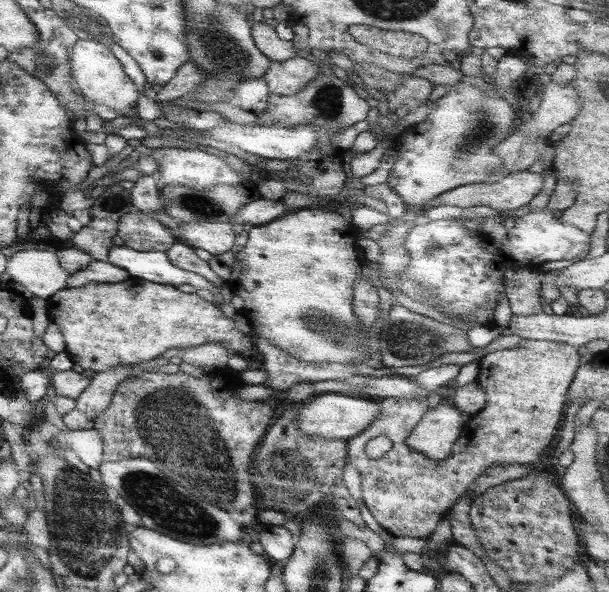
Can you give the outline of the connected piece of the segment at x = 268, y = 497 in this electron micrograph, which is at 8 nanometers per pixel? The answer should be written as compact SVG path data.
M306 402L301 403L296 409L284 410L277 421L271 425L264 435L263 440L258 445L256 452L251 458L250 481L255 488L255 502L253 515L258 518L259 513L266 510L274 510L284 515L286 513L302 513L302 511L313 510L327 503L333 509L342 514L348 521L355 523L360 529L365 528L365 523L361 517L359 505L350 496L345 482L342 480L343 467L347 463L347 440L330 438L313 438L301 432L297 426L297 419L301 409Z

